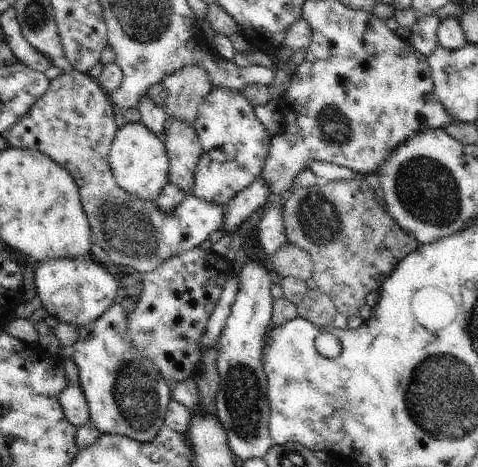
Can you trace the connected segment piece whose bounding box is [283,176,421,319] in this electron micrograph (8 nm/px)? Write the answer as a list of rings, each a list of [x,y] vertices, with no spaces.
[[[364,178],[321,181],[310,187],[294,188],[283,206],[284,234],[287,242],[299,246],[310,253],[313,260],[313,275],[316,288],[327,294],[338,313],[351,316],[358,314],[359,308],[371,290],[378,291],[387,276],[403,258],[415,251],[421,242],[408,236],[389,212],[376,201],[375,193]]]

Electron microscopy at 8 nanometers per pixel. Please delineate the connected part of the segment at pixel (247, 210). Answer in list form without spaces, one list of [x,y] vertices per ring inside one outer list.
[[[259,176],[248,188],[240,191],[223,206],[223,229],[228,236],[256,214],[256,210],[266,202],[268,193],[266,183]]]

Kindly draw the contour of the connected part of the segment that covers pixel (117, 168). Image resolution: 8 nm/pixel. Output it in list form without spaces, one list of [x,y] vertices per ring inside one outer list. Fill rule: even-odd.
[[[141,120],[126,123],[118,128],[113,143],[109,149],[109,164],[113,170],[113,177],[129,195],[136,195],[142,200],[156,199],[160,191],[169,181],[169,158],[164,141],[154,134]]]

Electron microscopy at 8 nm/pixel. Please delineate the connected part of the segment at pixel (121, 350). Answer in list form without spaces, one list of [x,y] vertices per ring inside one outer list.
[[[118,299],[96,322],[79,328],[78,340],[66,355],[73,358],[79,372],[79,387],[89,406],[89,424],[101,435],[127,436],[135,441],[152,442],[165,424],[165,412],[172,388],[159,374],[154,363],[140,355],[127,334],[127,314]]]

